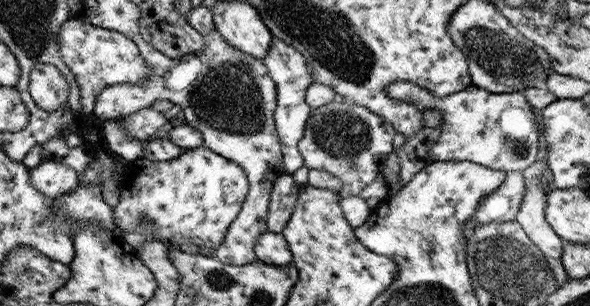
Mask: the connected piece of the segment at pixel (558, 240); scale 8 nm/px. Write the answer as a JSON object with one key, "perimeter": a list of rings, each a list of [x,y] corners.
{"perimeter":[[[535,161],[529,168],[525,169],[523,173],[523,184],[525,184],[525,195],[523,195],[523,201],[521,201],[521,207],[519,207],[519,214],[516,216],[517,221],[526,234],[529,235],[531,243],[545,255],[545,258],[549,261],[550,267],[553,269],[559,283],[565,283],[569,281],[565,266],[562,264],[562,245],[564,243],[562,237],[556,234],[550,227],[550,223],[546,221],[546,183],[541,181],[541,177],[545,171],[545,164]]]}

